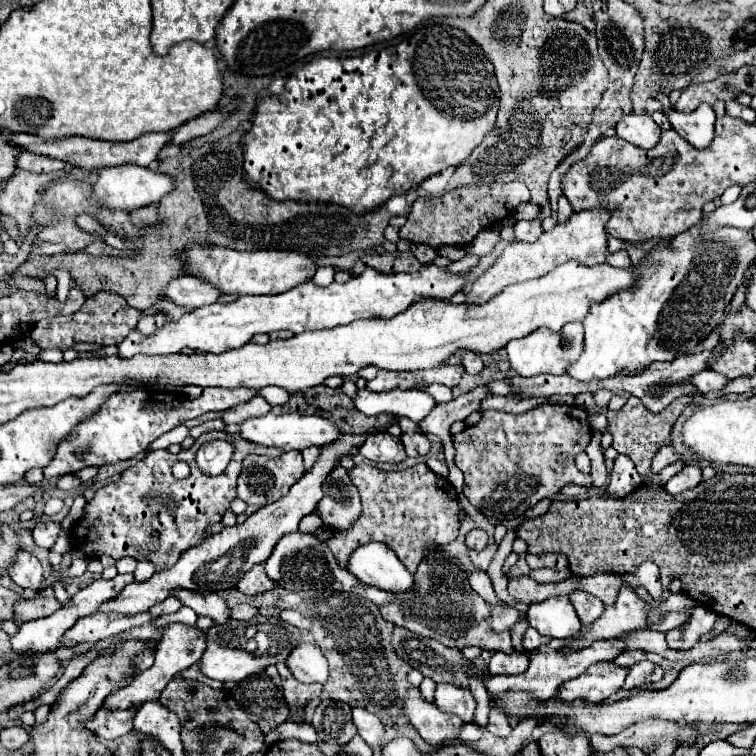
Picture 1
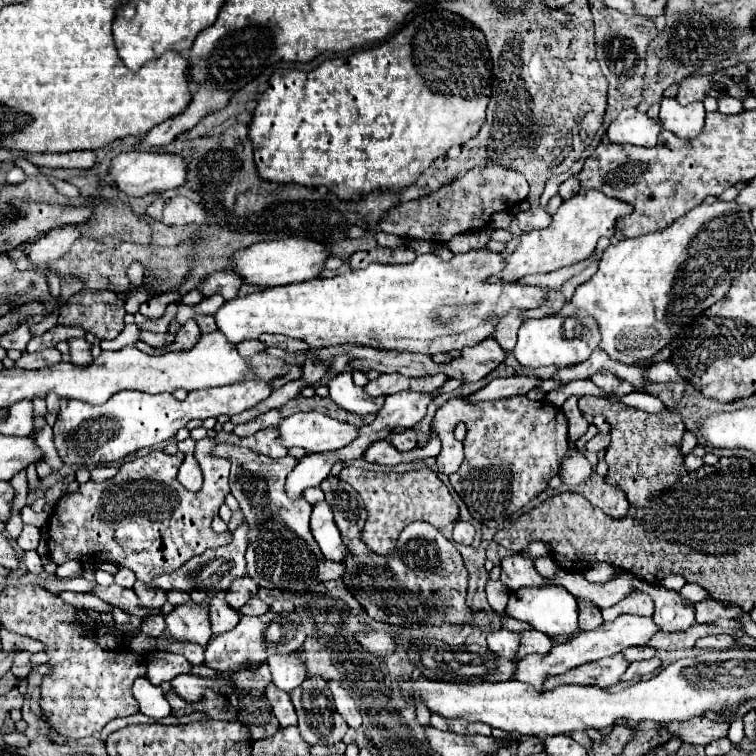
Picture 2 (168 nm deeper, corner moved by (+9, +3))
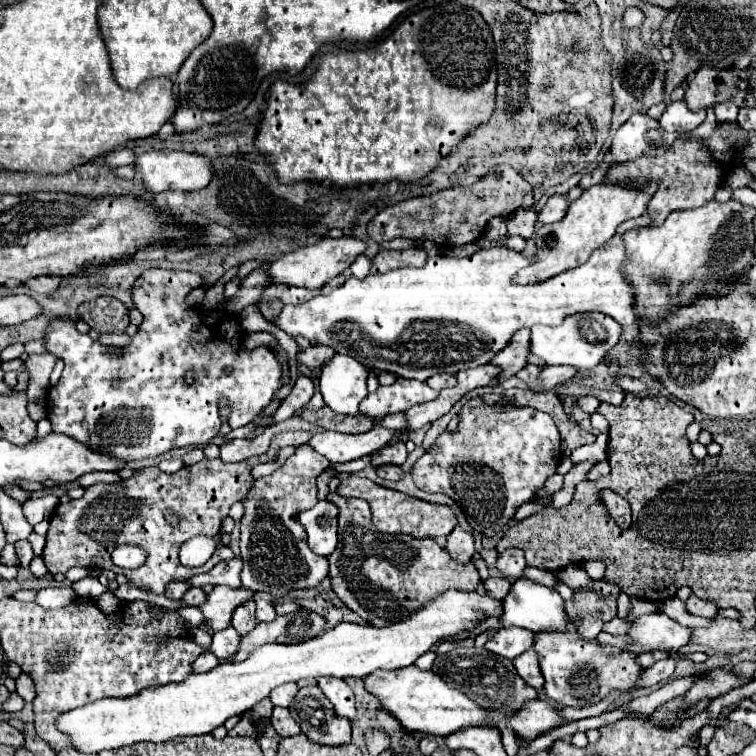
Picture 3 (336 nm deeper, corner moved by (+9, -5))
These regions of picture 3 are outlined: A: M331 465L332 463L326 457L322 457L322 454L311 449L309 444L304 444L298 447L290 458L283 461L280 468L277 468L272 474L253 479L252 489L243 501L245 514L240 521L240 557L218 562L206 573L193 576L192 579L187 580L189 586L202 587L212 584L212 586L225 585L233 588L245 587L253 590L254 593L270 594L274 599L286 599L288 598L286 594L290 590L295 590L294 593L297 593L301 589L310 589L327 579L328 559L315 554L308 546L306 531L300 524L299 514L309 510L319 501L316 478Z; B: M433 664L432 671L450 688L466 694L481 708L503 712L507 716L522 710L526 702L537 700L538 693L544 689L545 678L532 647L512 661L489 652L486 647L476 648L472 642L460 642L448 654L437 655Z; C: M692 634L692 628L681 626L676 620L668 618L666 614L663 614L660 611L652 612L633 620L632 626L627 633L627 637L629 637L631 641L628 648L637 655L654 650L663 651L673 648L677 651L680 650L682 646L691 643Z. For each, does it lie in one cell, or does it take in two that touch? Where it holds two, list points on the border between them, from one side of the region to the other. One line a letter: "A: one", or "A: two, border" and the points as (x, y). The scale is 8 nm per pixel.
A: two, border (239, 558), (242, 560), (240, 573), (242, 586)
B: two, border (513, 661), (512, 663), (521, 679), (538, 692)
C: one

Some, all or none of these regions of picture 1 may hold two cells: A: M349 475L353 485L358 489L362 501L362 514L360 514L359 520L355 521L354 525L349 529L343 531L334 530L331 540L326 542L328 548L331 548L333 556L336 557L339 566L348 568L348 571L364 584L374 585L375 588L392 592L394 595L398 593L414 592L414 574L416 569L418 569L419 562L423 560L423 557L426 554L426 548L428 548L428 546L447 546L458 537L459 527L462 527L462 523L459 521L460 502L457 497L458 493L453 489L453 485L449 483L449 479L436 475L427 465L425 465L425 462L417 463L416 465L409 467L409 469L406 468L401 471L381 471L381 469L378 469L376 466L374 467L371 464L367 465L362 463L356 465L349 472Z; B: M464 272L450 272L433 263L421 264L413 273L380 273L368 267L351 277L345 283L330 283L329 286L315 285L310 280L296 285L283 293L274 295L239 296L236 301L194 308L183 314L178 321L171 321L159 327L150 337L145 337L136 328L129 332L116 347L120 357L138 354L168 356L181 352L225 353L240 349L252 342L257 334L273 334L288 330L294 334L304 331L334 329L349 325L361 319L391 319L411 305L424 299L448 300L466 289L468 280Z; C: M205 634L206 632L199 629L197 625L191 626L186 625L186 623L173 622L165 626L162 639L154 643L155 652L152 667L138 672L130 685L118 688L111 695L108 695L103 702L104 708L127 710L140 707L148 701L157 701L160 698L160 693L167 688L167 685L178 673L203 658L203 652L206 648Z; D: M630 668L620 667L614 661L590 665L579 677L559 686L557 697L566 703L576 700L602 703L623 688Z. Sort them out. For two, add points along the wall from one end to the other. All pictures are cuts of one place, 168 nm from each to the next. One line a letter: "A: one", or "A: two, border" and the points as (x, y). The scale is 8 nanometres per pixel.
A: two, border (347, 567), (348, 557), (355, 548), (377, 541), (390, 548), (413, 574)
B: one
C: one
D: one

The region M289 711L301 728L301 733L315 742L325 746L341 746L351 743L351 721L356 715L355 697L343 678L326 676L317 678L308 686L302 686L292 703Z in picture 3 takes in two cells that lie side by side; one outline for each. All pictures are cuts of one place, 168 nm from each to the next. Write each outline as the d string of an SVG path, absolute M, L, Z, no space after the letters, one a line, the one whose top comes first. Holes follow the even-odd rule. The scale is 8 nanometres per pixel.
M326 676L317 678L315 682L333 704L334 711L353 721L356 715L355 697L345 679Z
M315 681L298 690L289 711L311 742L325 746L351 743L351 720L334 711Z

